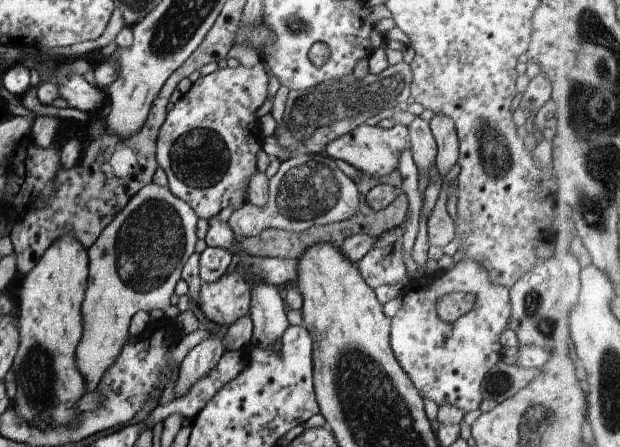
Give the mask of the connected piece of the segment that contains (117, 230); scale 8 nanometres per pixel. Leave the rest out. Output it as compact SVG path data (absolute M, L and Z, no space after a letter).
M155 182L148 183L143 186L123 207L120 208L120 212L111 220L111 223L101 232L101 235L96 236L96 240L88 246L88 258L90 261L89 266L89 280L87 280L87 291L82 303L82 314L84 319L83 335L79 342L76 351L76 364L84 375L86 380L86 393L95 390L100 384L102 377L106 374L106 371L115 363L115 360L119 357L119 354L124 350L126 346L127 337L129 336L130 321L133 315L139 311L144 310L150 312L158 308L165 311L171 305L171 296L174 294L175 288L179 280L182 278L182 271L187 263L187 260L194 254L195 246L198 241L196 236L196 227L200 222L198 215L193 211L193 208L184 202L182 199L176 198L167 186L159 186Z

